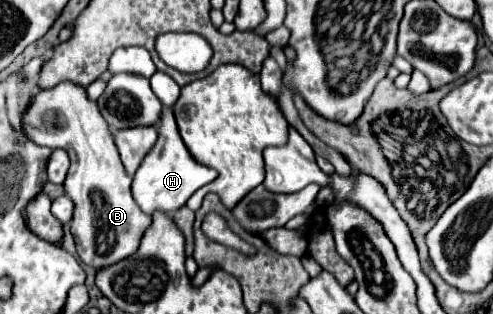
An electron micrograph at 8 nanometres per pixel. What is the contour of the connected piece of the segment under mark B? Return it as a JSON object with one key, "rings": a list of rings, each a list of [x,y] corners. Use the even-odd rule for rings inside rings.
{"rings":[[[60,83],[52,89],[40,91],[22,113],[22,131],[36,145],[62,147],[72,157],[64,191],[74,201],[70,229],[80,259],[86,265],[100,269],[132,255],[152,223],[152,217],[138,209],[138,203],[130,193],[132,179],[126,175],[118,157],[110,127],[100,115],[98,105],[86,97],[86,89],[74,83]]]}

